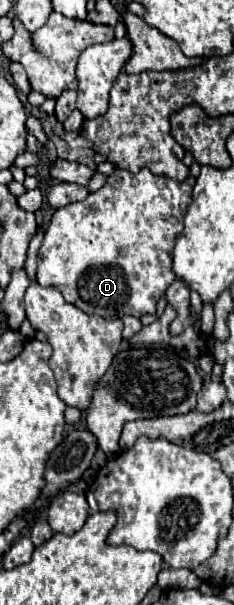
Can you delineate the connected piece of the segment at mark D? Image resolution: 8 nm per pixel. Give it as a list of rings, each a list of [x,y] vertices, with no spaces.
[[[115,168],[103,188],[91,192],[81,202],[71,202],[69,206],[55,210],[39,250],[37,282],[41,286],[57,288],[69,304],[75,304],[87,314],[103,318],[155,314],[159,298],[175,280],[171,250],[175,236],[183,230],[183,216],[189,202],[191,186],[187,182],[177,182],[165,174],[153,174],[147,168],[137,174]]]

